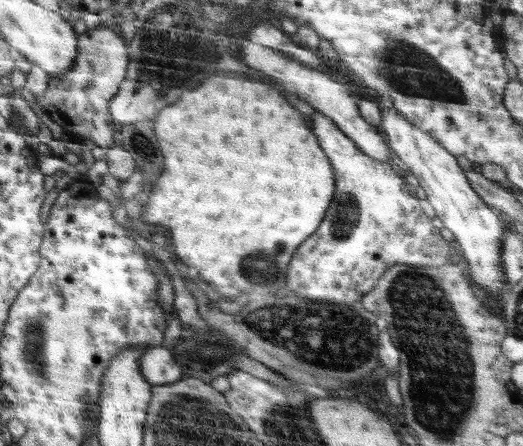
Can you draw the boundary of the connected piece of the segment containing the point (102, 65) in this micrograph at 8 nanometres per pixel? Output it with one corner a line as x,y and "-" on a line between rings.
94,28
78,35
78,55
70,71
60,77
50,77
46,93
34,95
40,107
52,119
62,124
71,138
93,141
97,147
108,150
114,145
114,132
119,129
108,110
108,102
118,92
126,77
129,58
126,43
112,29

